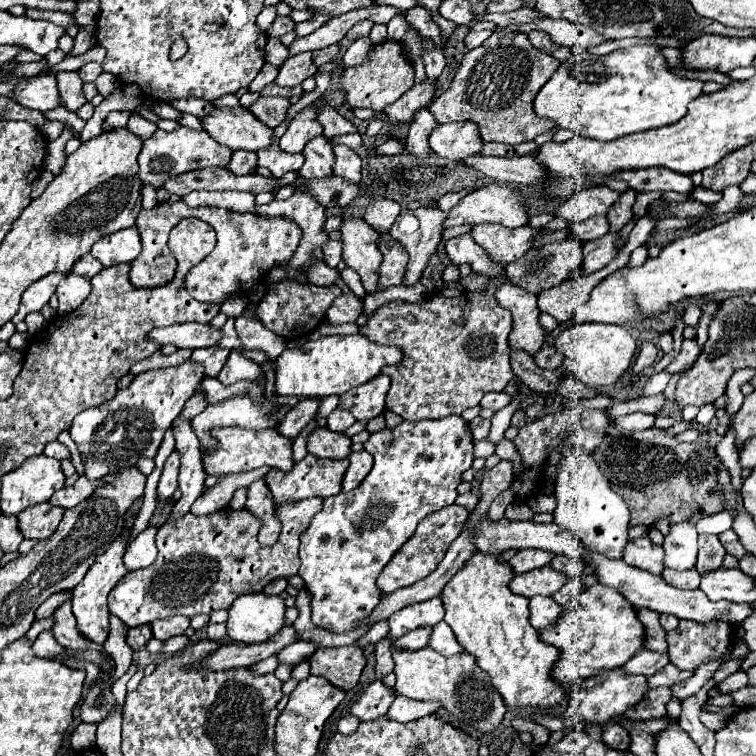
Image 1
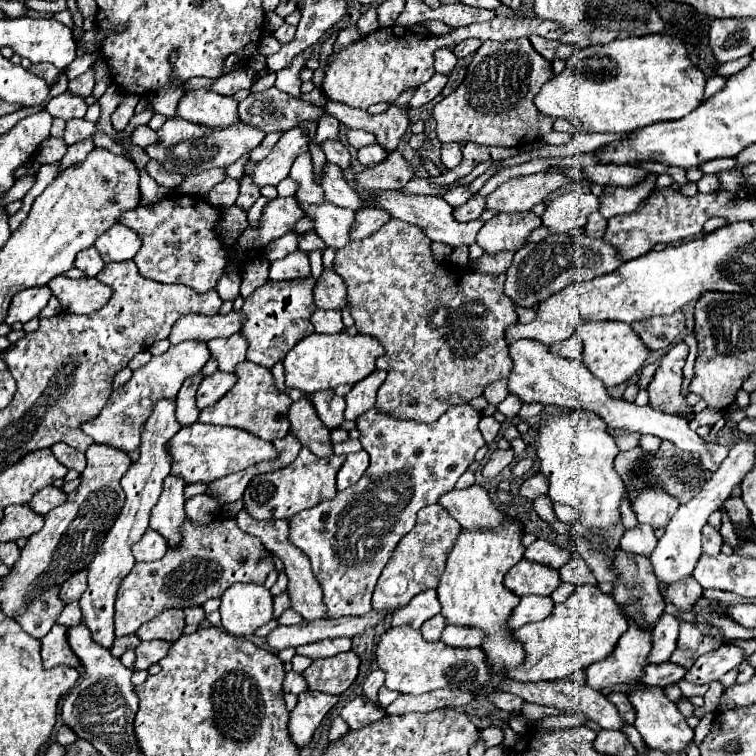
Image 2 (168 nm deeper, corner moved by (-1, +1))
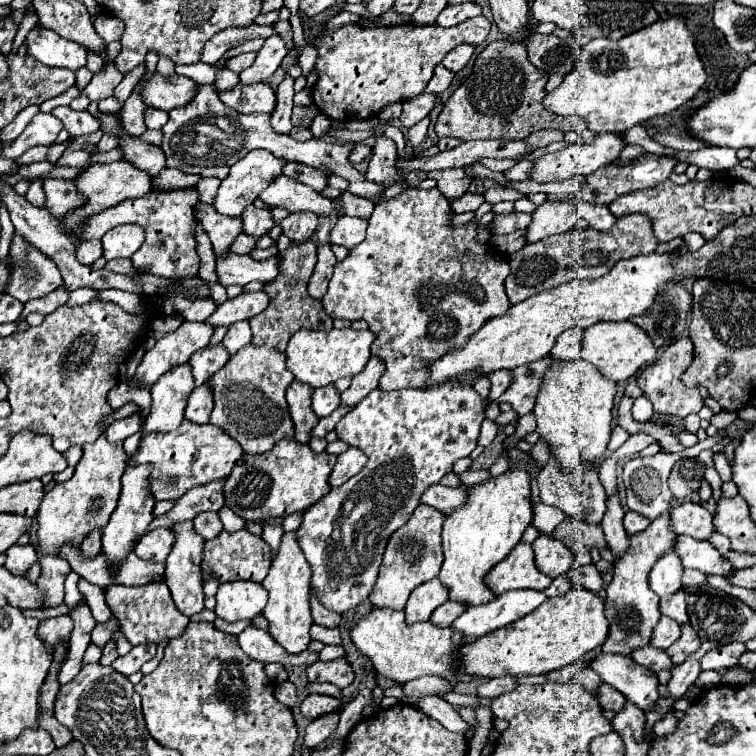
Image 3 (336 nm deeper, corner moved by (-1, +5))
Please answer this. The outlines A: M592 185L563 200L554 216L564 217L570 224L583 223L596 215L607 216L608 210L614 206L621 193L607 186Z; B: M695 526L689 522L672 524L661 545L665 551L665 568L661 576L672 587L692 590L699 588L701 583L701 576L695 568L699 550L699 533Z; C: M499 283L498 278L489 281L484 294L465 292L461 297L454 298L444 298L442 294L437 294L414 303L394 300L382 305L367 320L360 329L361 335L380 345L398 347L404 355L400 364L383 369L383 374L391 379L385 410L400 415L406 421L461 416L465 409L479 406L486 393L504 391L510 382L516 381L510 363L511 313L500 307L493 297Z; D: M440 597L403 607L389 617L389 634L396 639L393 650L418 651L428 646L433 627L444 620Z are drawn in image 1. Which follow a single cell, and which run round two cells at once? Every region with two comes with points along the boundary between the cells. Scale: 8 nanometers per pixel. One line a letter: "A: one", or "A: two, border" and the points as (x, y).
A: one
B: two, border (665, 568), (677, 570), (694, 568)
C: one
D: two, border (432, 628), (429, 626), (419, 626), (405, 632), (396, 639)

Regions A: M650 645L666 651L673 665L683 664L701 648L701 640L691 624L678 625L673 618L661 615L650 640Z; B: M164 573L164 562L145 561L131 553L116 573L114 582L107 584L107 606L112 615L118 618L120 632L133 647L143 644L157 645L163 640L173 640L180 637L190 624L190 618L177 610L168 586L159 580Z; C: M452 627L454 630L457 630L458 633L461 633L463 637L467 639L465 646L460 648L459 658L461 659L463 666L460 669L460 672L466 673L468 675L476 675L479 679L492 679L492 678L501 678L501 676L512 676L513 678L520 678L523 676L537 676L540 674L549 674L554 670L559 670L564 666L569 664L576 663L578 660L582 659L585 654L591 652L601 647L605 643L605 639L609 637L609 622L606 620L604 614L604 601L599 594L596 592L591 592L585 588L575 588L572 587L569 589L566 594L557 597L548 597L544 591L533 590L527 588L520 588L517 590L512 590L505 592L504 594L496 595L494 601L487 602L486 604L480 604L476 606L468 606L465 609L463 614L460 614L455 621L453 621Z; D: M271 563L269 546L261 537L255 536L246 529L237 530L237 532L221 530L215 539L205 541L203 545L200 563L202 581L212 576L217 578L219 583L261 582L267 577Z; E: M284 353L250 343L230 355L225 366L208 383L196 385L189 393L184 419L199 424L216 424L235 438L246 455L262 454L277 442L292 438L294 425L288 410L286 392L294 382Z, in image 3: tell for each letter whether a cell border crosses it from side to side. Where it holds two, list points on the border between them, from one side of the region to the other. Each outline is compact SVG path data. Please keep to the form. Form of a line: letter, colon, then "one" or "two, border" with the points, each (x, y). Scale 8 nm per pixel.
A: two, border (680, 625), (679, 636), (666, 651)
B: two, border (158, 580), (137, 585), (124, 585), (114, 582)
C: two, border (547, 596), (538, 606), (515, 621), (472, 640), (467, 640)
D: one
E: two, border (209, 382), (212, 387), (213, 399), (213, 407), (209, 417), (210, 422)

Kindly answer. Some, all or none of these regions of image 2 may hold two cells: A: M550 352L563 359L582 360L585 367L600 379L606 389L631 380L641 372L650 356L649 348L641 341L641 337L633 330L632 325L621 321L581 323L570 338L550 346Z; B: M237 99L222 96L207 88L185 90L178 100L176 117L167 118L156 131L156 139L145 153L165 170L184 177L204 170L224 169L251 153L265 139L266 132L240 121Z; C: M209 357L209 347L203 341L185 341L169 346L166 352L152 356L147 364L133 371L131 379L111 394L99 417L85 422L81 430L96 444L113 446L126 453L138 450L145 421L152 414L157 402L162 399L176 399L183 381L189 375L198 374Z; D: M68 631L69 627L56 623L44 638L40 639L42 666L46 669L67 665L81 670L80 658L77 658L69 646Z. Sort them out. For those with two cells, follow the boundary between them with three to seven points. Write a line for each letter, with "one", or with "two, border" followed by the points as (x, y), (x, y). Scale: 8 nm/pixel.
A: two, border (577, 333), (582, 345), (582, 359)
B: two, border (176, 117), (182, 117), (211, 128), (223, 128), (240, 121)
C: one
D: one

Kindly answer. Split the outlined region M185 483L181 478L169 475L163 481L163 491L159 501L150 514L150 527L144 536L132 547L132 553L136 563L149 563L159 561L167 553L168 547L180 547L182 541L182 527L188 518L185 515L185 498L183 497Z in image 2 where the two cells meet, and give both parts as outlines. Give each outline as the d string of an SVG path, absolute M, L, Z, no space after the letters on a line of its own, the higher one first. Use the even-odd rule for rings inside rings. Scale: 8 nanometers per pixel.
M169 475L163 481L163 491L150 514L150 528L160 532L168 547L180 547L185 515L185 483L181 478Z
M148 528L144 536L132 547L136 563L159 561L165 556L168 544L160 532Z

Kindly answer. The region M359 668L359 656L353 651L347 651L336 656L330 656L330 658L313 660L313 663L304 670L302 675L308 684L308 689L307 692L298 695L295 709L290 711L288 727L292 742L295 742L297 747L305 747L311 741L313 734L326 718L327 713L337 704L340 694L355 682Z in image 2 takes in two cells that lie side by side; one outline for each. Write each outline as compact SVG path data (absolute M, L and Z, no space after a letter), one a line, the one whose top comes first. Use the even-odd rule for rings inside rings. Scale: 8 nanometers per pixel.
M353 651L313 660L302 673L308 690L340 695L355 682L360 658Z
M308 690L298 695L295 709L290 711L288 731L297 747L305 747L340 695Z

